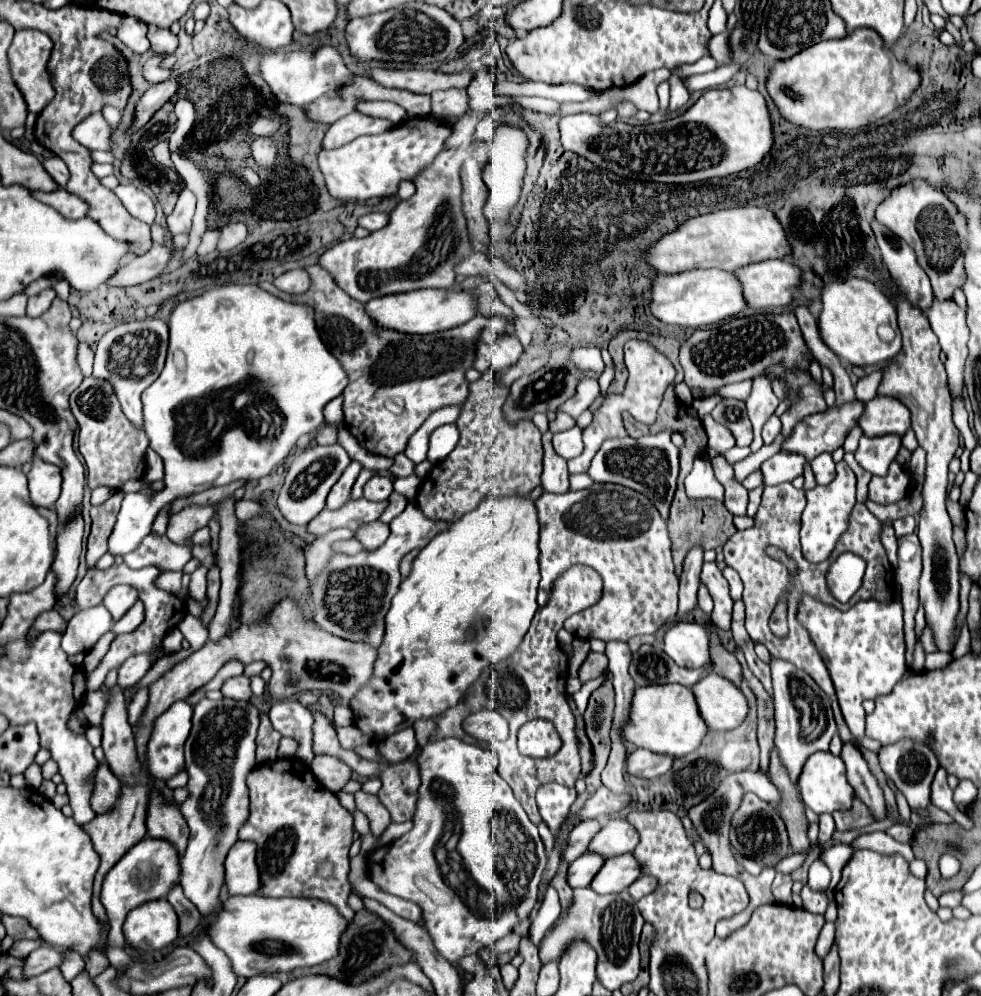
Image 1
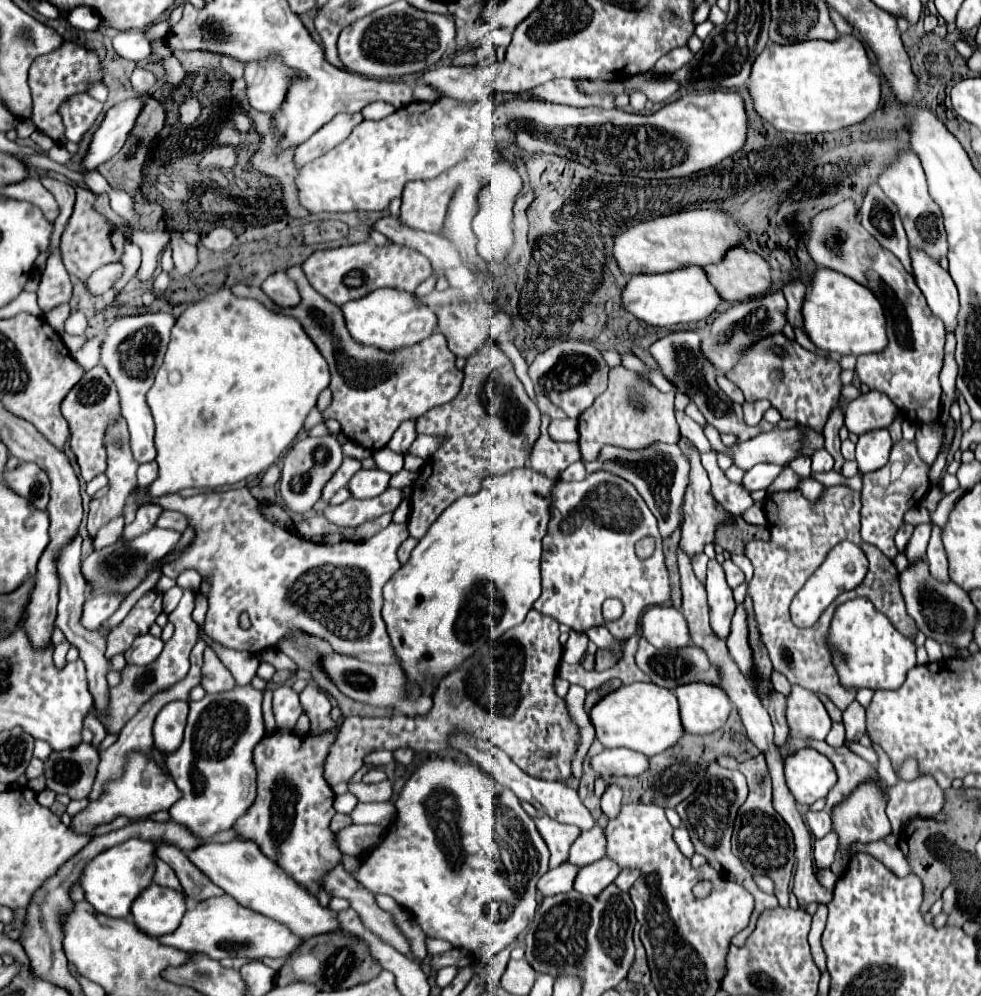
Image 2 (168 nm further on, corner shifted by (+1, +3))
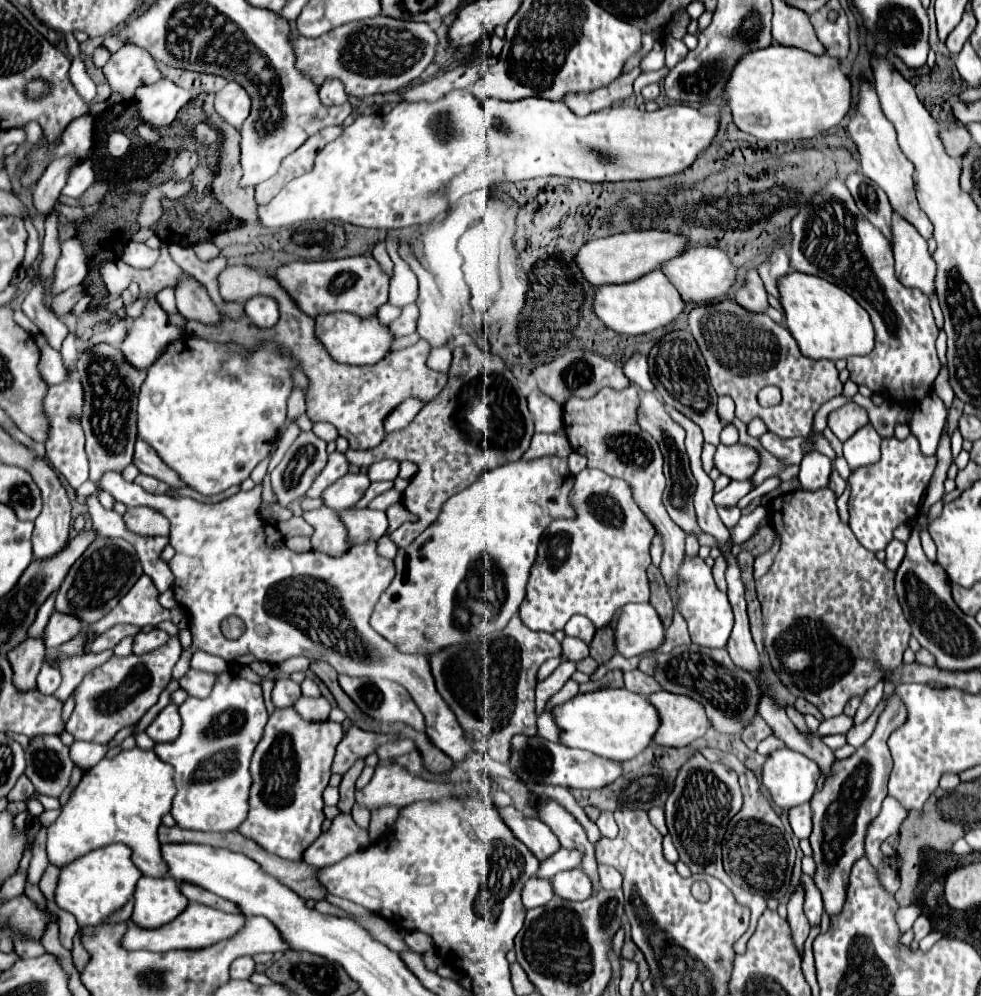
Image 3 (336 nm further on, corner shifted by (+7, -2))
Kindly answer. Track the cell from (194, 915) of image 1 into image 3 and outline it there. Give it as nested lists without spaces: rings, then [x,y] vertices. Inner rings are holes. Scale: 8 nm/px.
[[[133,748],[121,750],[113,758],[103,758],[85,772],[79,786],[61,808],[59,818],[49,826],[49,862],[65,866],[95,848],[121,842],[131,848],[133,864],[143,876],[167,876],[165,862],[161,862],[157,828],[161,826],[161,818],[171,810],[173,794],[173,768],[159,760],[155,752]]]

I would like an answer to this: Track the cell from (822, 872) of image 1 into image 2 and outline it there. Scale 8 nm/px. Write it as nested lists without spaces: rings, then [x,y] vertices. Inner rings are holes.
[[[835,831],[827,833],[823,839],[815,839],[813,843],[813,855],[817,869],[827,869],[833,863],[833,853],[837,851],[839,835]]]

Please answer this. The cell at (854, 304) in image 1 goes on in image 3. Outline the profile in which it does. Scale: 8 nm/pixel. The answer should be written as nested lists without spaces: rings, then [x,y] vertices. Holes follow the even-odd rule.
[[[791,272],[779,278],[779,302],[785,310],[785,324],[803,356],[811,360],[839,360],[855,354],[869,354],[875,344],[869,314],[839,286],[825,278]]]

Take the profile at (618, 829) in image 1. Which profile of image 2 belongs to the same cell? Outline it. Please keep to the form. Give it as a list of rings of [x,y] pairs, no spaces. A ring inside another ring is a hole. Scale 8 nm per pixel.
[[[595,825],[577,837],[577,841],[571,845],[571,853],[567,861],[583,867],[593,861],[599,861],[601,857],[605,857],[605,853],[607,853],[605,829],[601,825]]]

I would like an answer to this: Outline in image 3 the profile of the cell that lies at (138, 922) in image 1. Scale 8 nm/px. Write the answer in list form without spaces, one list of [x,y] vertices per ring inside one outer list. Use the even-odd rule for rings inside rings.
[[[143,876],[135,886],[131,920],[141,928],[157,928],[177,918],[189,904],[173,878]]]

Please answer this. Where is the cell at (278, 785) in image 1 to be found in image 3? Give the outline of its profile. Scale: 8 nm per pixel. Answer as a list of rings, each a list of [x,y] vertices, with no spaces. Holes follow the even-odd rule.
[[[291,706],[275,708],[251,760],[253,784],[249,794],[249,816],[237,832],[271,854],[287,860],[301,860],[301,854],[321,834],[321,824],[325,820],[321,794],[329,784],[335,748],[343,736],[343,726],[337,722],[309,722]]]

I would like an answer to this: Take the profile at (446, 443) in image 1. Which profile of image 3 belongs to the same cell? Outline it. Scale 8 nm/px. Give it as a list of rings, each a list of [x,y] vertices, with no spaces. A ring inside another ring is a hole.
[[[381,460],[381,462],[375,462],[369,466],[369,480],[375,482],[375,480],[395,480],[397,478],[397,472],[399,472],[399,462],[389,462],[389,460]]]

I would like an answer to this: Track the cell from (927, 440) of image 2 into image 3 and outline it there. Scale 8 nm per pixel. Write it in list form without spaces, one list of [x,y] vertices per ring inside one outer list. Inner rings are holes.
[[[935,392],[927,394],[915,408],[913,418],[909,420],[909,426],[911,426],[911,432],[919,438],[923,454],[929,454],[929,456],[935,454],[937,442],[945,428],[945,418],[947,418],[947,408]]]

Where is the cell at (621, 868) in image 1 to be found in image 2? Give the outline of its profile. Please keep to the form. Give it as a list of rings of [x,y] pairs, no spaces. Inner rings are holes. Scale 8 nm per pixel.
[[[603,857],[579,869],[575,879],[575,891],[583,895],[599,895],[605,887],[609,887],[615,881],[619,873],[621,873],[621,867],[613,859]]]

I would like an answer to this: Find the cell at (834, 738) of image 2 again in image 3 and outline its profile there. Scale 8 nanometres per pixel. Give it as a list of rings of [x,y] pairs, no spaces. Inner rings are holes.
[[[841,714],[841,716],[835,716],[831,720],[823,720],[817,734],[819,736],[829,736],[829,734],[845,734],[849,728],[853,726],[853,718],[847,716],[847,714]]]

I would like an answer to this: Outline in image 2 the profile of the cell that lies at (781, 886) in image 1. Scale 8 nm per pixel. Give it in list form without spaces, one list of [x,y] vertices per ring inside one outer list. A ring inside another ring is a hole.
[[[763,755],[739,763],[737,769],[741,769],[743,775],[747,777],[749,797],[739,807],[739,813],[735,819],[733,853],[743,861],[745,867],[757,869],[757,871],[765,873],[767,877],[771,877],[775,883],[775,897],[779,899],[779,905],[787,907],[787,903],[789,903],[789,881],[791,881],[793,865],[795,865],[795,855],[793,855],[795,847],[793,847],[791,829],[775,813],[775,809],[771,805],[771,777],[769,777]]]

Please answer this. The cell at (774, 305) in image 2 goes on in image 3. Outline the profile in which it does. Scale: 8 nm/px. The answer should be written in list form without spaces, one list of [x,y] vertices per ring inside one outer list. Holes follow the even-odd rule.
[[[757,270],[747,272],[747,282],[745,282],[745,286],[741,286],[735,292],[735,302],[741,306],[747,306],[747,310],[765,312],[765,308],[769,306],[767,304],[767,292],[763,288],[763,282],[761,282]]]

